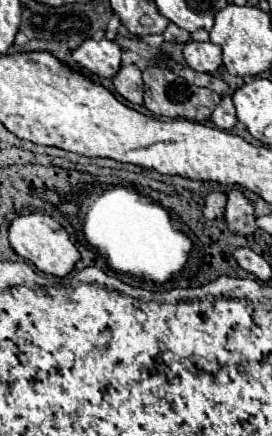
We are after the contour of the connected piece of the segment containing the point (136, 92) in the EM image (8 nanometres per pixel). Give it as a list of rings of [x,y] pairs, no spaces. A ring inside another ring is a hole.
[[[123,65],[119,73],[113,77],[115,91],[125,97],[129,103],[143,103],[143,79],[141,69],[137,65]]]

